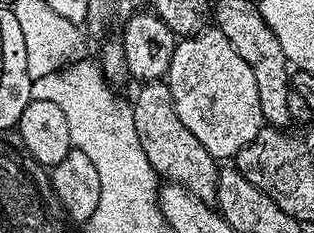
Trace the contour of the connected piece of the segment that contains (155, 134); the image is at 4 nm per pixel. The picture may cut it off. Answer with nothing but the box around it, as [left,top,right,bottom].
[132,82,220,204]

